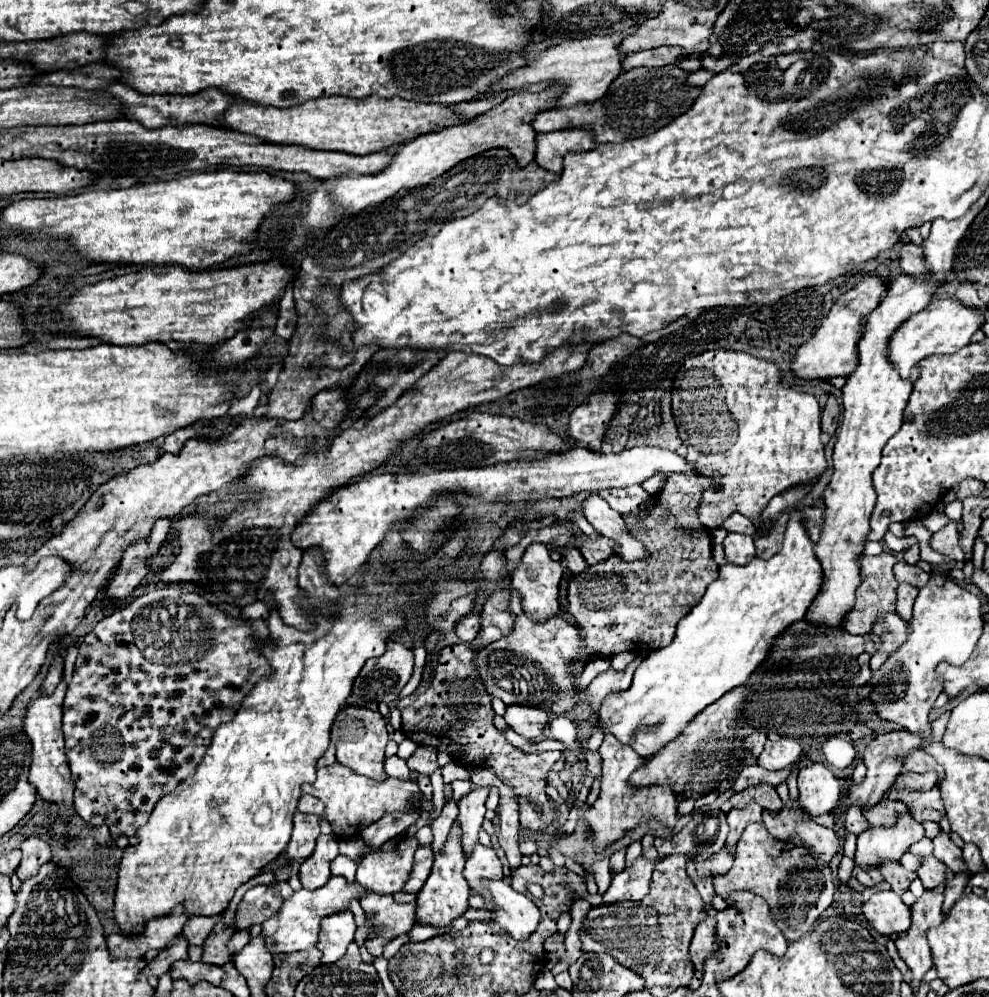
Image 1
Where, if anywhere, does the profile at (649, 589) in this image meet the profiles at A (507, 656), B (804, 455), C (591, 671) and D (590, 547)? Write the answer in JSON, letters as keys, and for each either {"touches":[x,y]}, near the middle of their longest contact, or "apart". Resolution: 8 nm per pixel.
{"A":{"touches":[580,641]},"B":{"touches":[712,479]},"C":{"touches":[595,656]},"D":{"touches":[609,557]}}

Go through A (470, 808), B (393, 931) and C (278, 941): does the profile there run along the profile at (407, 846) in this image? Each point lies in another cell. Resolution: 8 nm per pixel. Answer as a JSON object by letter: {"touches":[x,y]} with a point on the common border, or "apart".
{"A":"apart","B":{"touches":[377,892]},"C":{"touches":[359,884]}}

